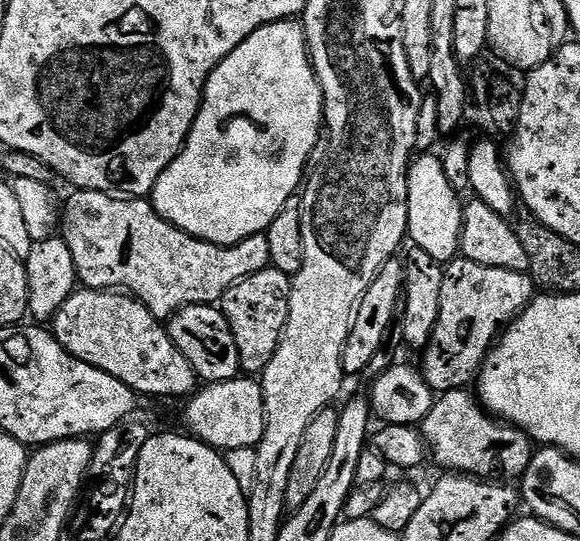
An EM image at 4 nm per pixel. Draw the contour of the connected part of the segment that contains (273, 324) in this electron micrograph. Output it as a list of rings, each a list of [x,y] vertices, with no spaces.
[[[268,267],[241,279],[225,291],[221,308],[233,331],[233,339],[237,339],[239,368],[244,374],[259,375],[265,367],[269,367],[289,319],[291,283],[292,278]]]

